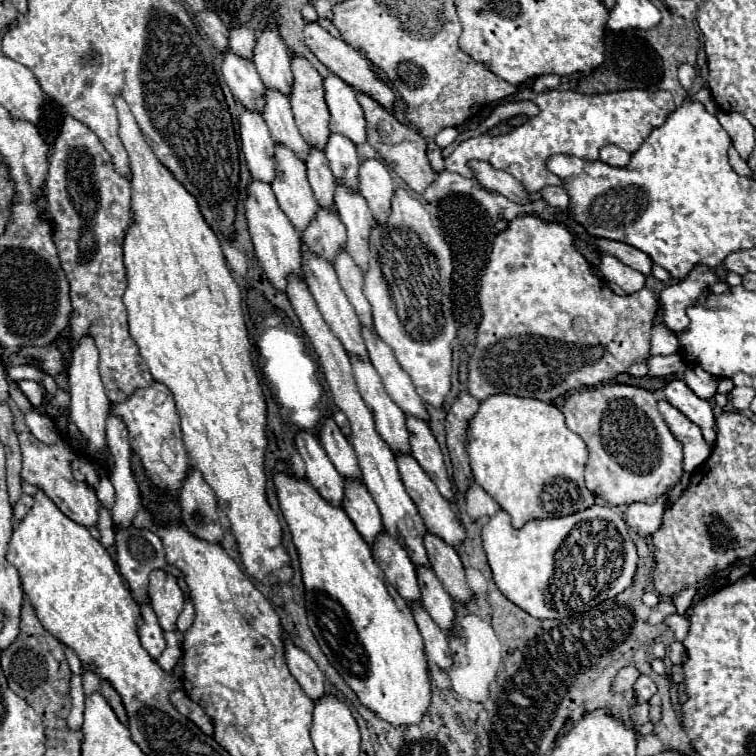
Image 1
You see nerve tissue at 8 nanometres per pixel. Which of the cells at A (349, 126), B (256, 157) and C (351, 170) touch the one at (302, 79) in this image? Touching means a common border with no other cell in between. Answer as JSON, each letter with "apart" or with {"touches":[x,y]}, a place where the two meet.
{"A":{"touches":[326,105]},"B":"apart","C":{"touches":[327,140]}}

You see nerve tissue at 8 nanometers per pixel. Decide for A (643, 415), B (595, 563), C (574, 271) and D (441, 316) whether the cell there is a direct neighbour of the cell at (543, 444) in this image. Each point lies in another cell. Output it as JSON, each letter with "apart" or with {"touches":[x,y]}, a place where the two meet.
{"A":{"touches":[587,452]},"B":{"touches":[542,518]},"C":{"touches":[516,396]},"D":"apart"}

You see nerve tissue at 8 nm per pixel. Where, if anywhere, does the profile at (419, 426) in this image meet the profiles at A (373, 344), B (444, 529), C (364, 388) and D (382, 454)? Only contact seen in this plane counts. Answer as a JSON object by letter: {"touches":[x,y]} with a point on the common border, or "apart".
{"A":{"touches":[417,417]},"B":{"touches":[430,478]},"C":{"touches":[408,433]},"D":"apart"}

